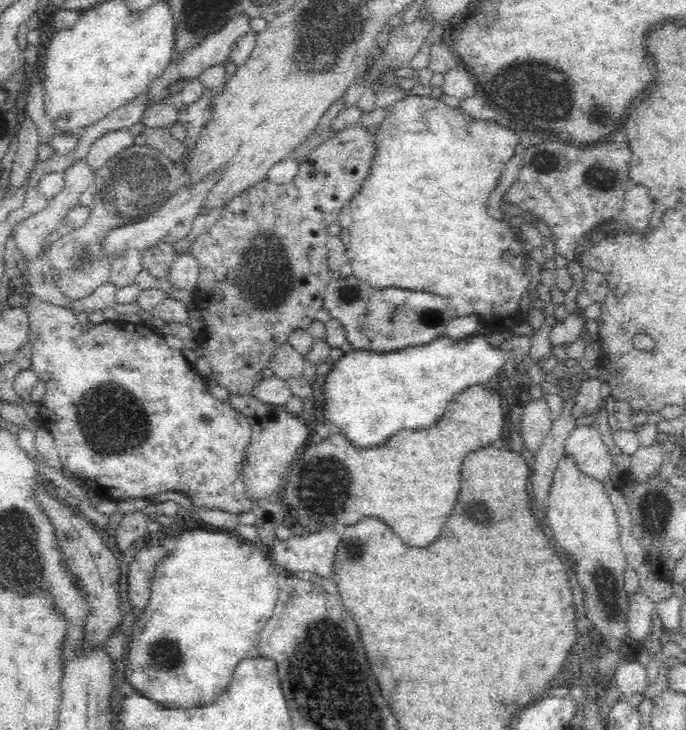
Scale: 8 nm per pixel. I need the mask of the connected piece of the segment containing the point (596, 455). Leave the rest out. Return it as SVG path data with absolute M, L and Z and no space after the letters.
M595 426L574 428L565 442L565 450L574 455L576 464L587 476L600 481L609 477L611 454Z

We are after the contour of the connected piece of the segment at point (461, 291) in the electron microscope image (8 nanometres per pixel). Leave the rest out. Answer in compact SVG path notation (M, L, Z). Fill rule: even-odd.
M408 95L406 98L397 100L379 124L378 128L372 133L371 149L372 160L368 174L364 177L358 192L352 196L349 204L352 208L352 224L348 226L350 239L347 244L347 259L352 265L353 274L366 284L383 289L386 287L400 287L412 289L414 291L428 290L432 294L444 296L447 307L456 318L479 314L490 324L490 326L506 326L508 320L514 318L516 311L519 312L521 304L525 302L525 297L529 288L532 287L530 276L521 268L523 258L520 254L520 243L515 238L515 231L510 232L510 226L494 220L488 212L488 196L496 188L498 177L508 158L514 154L514 146L518 142L518 136L510 132L508 128L498 126L490 120L478 120L465 114L460 107L449 107L441 99L431 98L430 96Z

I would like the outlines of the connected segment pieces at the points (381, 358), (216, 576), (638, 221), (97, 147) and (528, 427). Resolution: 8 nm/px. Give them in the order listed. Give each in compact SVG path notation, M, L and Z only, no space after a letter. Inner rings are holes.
M441 337L421 347L390 354L354 351L342 355L325 374L322 416L333 431L340 432L356 448L384 444L400 430L418 430L436 424L448 402L466 388L492 385L504 368L507 352L492 346L487 337L463 340Z
M190 530L190 532L182 532L176 539L175 546L162 559L162 562L155 566L153 571L153 579L151 582L151 595L147 605L143 608L141 615L136 620L134 626L134 636L130 642L130 651L128 654L128 662L126 662L126 681L140 695L146 699L154 700L164 704L166 708L192 708L192 706L206 706L218 700L218 696L226 691L232 674L236 670L236 666L246 658L254 658L258 656L256 644L258 642L258 632L264 628L264 624L270 620L270 614L274 610L279 588L277 585L278 572L274 567L271 557L267 550L261 545L252 544L241 538L237 533L233 532L209 532L208 530Z
M636 185L624 192L624 207L616 220L626 221L633 231L643 232L650 224L652 213L655 212L656 201L650 197L648 187Z
M127 130L106 133L99 138L85 156L83 163L91 176L96 176L100 168L104 168L114 156L134 146L134 136Z
M542 397L536 400L530 399L524 406L522 414L522 430L524 430L522 446L526 444L527 448L535 452L548 432L552 420L552 411Z

